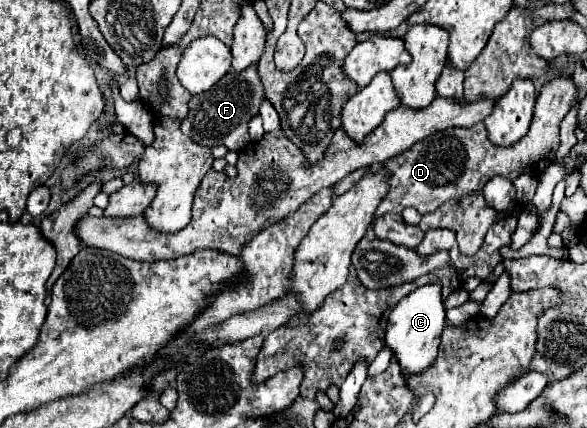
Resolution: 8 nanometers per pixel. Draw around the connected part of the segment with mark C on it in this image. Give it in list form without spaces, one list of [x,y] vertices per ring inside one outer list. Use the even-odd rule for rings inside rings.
[[[426,284],[422,288],[416,288],[394,306],[386,326],[386,346],[392,350],[404,374],[418,376],[434,364],[444,326],[446,326],[446,310],[442,302],[440,284]]]

